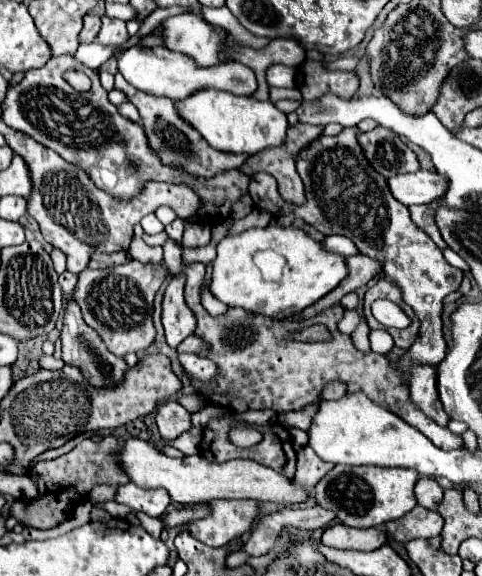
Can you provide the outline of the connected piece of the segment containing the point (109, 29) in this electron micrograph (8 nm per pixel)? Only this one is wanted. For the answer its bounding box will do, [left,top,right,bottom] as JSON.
[98,17,130,61]

